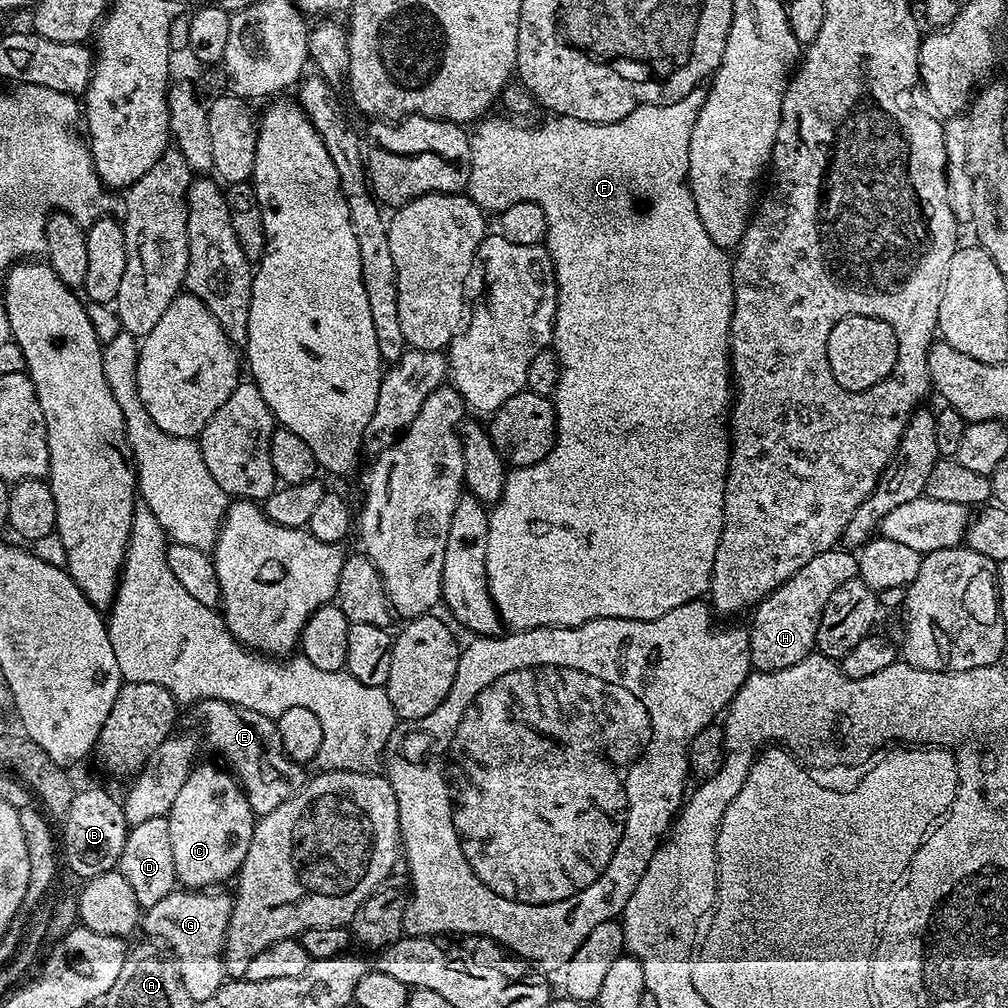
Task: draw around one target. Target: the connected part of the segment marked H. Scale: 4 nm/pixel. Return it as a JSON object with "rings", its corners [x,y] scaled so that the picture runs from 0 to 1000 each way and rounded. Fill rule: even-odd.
{"rings":[[[830,542],[812,550],[812,554],[804,554],[792,569],[780,573],[776,581],[759,591],[745,608],[746,620],[740,623],[747,664],[751,667],[780,665],[780,661],[788,661],[796,657],[796,653],[807,650],[813,618],[823,589],[835,578],[849,573],[852,566],[850,549]]]}

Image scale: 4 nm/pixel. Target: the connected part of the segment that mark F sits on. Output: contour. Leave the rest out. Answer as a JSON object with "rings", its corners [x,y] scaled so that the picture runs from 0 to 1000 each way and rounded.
{"rings":[[[689,87],[681,97],[673,97],[668,103],[649,105],[642,103],[633,109],[626,111],[621,117],[617,117],[608,123],[586,123],[569,117],[552,115],[544,117],[541,123],[511,123],[508,119],[484,119],[480,117],[471,124],[472,132],[467,132],[466,138],[466,177],[462,188],[463,193],[469,196],[485,194],[486,197],[496,197],[496,200],[534,200],[542,211],[544,227],[540,233],[540,242],[543,245],[548,263],[552,269],[552,322],[548,325],[547,344],[550,346],[556,360],[556,374],[552,380],[552,388],[547,394],[548,402],[552,404],[552,440],[538,454],[538,458],[527,460],[521,464],[508,464],[502,474],[502,482],[498,486],[498,494],[493,496],[484,510],[484,533],[482,534],[482,569],[484,570],[484,584],[488,590],[488,596],[496,606],[497,616],[505,619],[505,624],[519,625],[521,623],[572,623],[582,615],[593,613],[617,613],[618,615],[644,615],[645,613],[657,613],[669,605],[669,601],[677,601],[686,595],[693,595],[703,586],[708,565],[708,550],[712,550],[712,538],[716,534],[716,522],[718,521],[718,483],[722,473],[722,446],[724,437],[720,429],[720,414],[724,409],[724,398],[728,392],[726,383],[726,371],[722,356],[722,332],[724,331],[724,319],[728,308],[728,288],[726,287],[726,258],[723,251],[713,246],[700,232],[700,224],[696,224],[696,216],[692,216],[687,189],[683,188],[683,146],[685,145],[685,133],[688,121],[692,117],[694,107],[698,103],[699,88]]]}

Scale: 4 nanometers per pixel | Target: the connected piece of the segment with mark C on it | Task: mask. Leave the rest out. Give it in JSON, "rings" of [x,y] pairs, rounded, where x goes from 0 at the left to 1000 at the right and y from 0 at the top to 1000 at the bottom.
{"rings":[[[195,757],[178,785],[173,800],[169,800],[166,812],[176,874],[187,883],[206,883],[221,878],[218,877],[221,873],[229,874],[237,866],[244,843],[248,843],[256,810],[250,806],[245,787],[229,765],[221,766],[210,758]]]}

